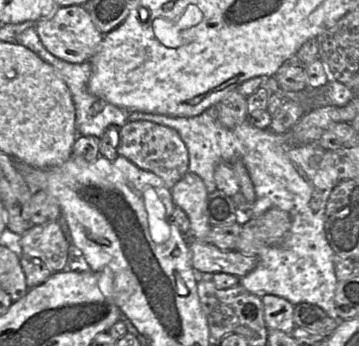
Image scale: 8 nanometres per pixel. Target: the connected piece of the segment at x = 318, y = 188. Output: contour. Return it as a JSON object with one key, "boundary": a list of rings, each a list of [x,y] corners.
{"boundary":[[[215,106],[194,117],[172,117],[134,111],[130,113],[127,122],[138,120],[155,122],[172,128],[179,134],[188,150],[189,171],[202,179],[208,194],[217,190],[214,172],[218,164],[232,163],[236,159],[243,161],[253,182],[256,200],[249,213],[238,219],[240,225],[261,216],[272,208],[278,208],[290,214],[292,225],[283,244],[265,248],[258,257],[256,268],[240,278],[241,286],[261,298],[265,295],[275,295],[288,300],[294,306],[300,303],[316,305],[331,318],[340,321],[335,306],[335,290],[338,283],[334,269],[335,253],[327,240],[324,228],[327,201],[340,180],[337,174],[328,174],[325,170],[324,160],[322,160],[325,149],[318,143],[297,146],[293,144],[291,131],[275,134],[270,130],[258,129],[250,123],[249,119],[233,129],[227,129],[219,122]]]}

